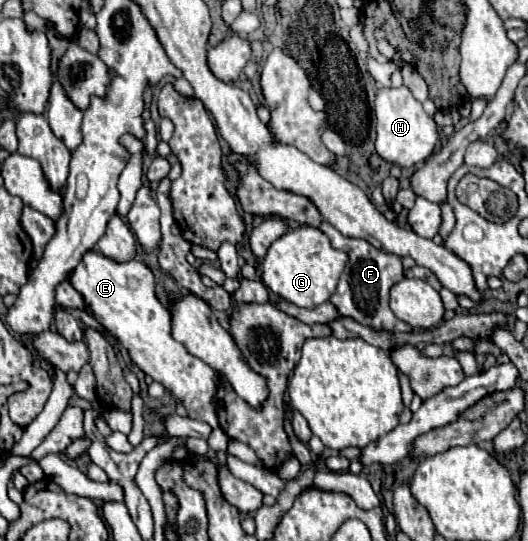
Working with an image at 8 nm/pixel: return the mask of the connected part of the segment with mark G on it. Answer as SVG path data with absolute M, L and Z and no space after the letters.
M298 225L296 229L286 231L270 245L262 263L262 281L268 289L284 297L286 301L298 307L312 309L330 299L346 261L348 255L340 249L334 249L328 237L318 227Z

